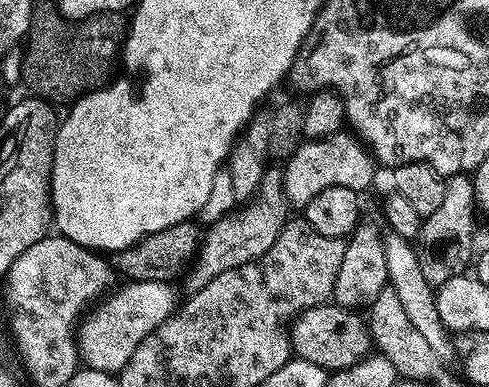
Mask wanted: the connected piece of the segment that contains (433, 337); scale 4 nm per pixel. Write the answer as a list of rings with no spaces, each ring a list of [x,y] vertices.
[[[391,234],[385,240],[387,255],[387,273],[389,275],[389,286],[393,287],[394,292],[400,297],[400,305],[404,305],[404,313],[408,313],[408,321],[412,321],[412,326],[416,328],[416,333],[428,341],[432,353],[448,369],[453,368],[459,362],[458,349],[451,332],[447,331],[446,326],[440,321],[440,313],[436,309],[434,297],[435,288],[424,277],[424,269],[420,269],[418,252],[415,246],[400,236]]]

